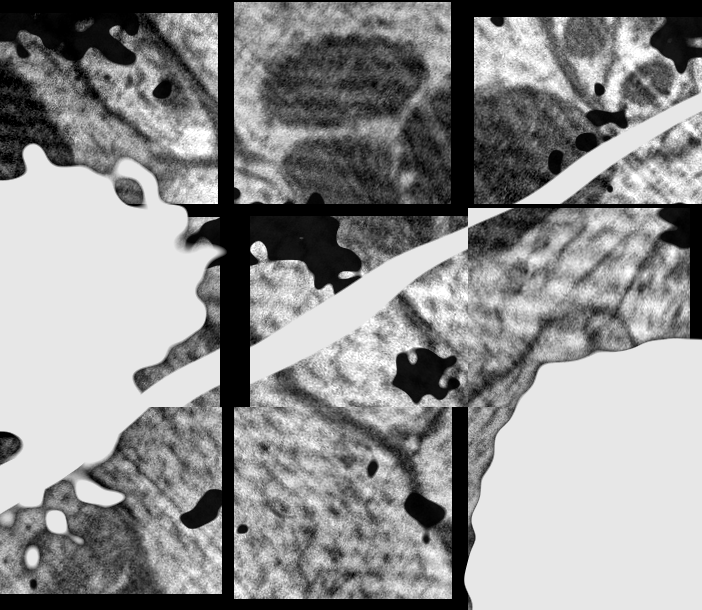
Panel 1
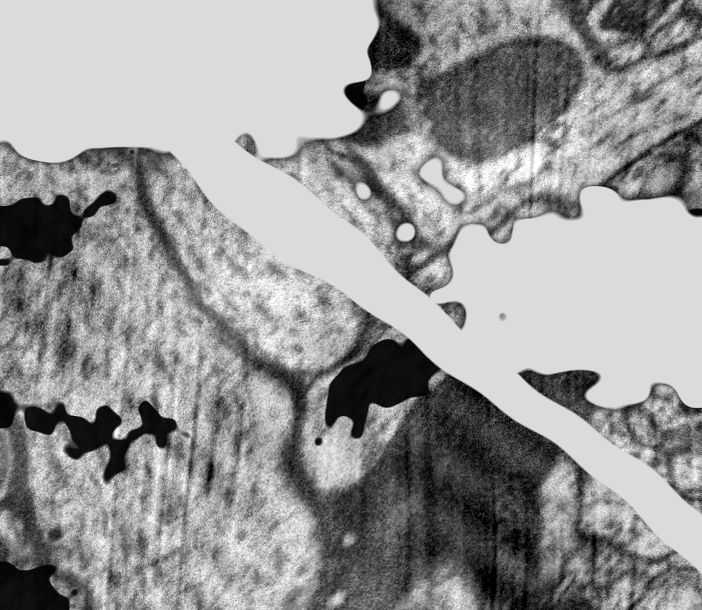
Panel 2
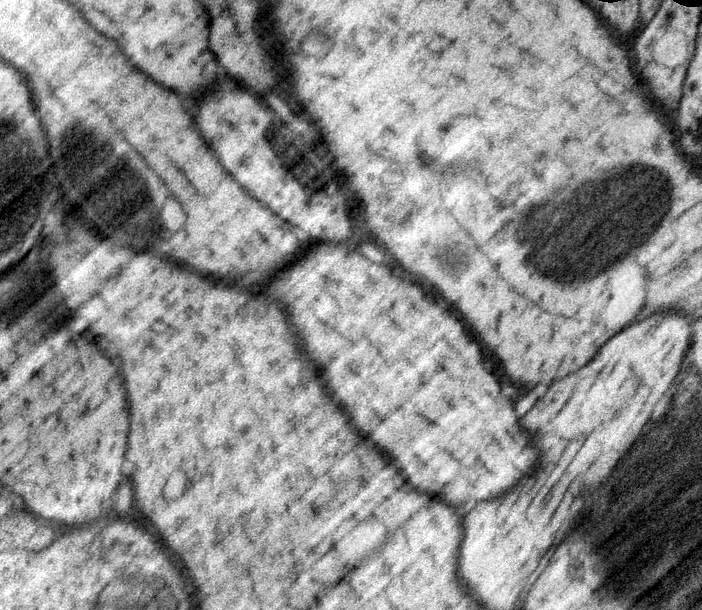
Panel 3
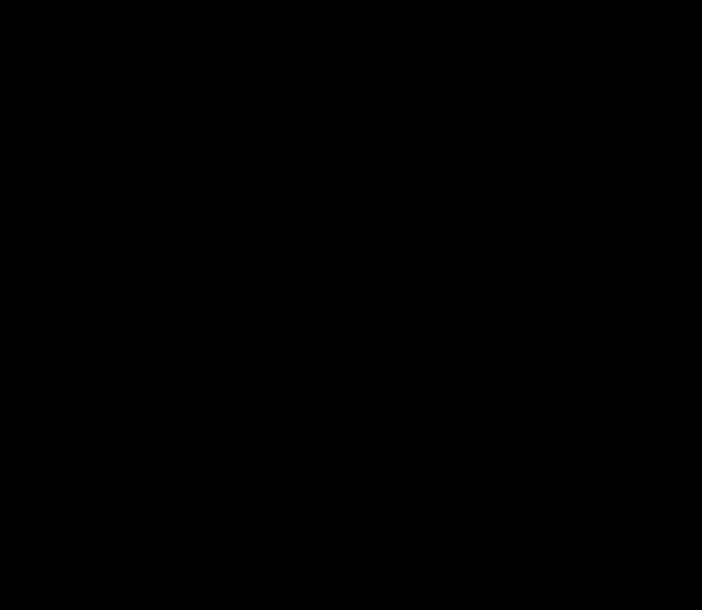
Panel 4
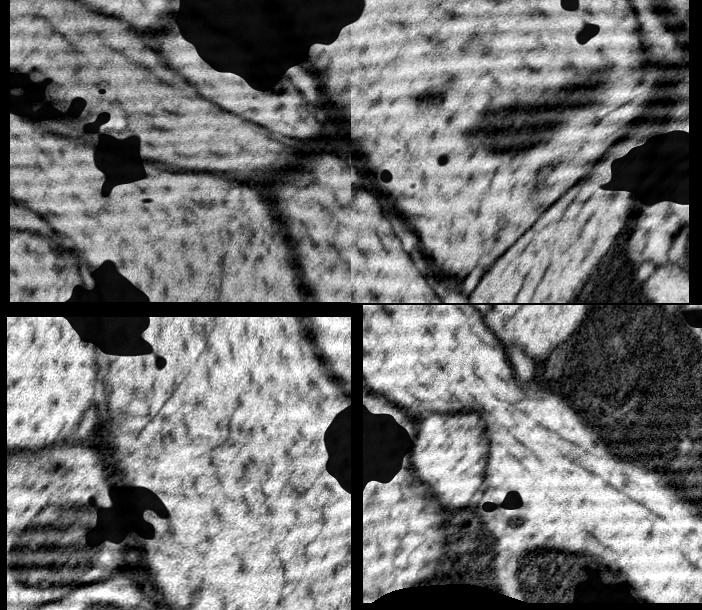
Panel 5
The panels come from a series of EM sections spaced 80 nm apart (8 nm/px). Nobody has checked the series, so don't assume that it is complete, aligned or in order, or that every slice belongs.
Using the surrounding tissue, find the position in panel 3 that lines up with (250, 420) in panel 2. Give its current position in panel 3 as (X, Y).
(421, 537)

